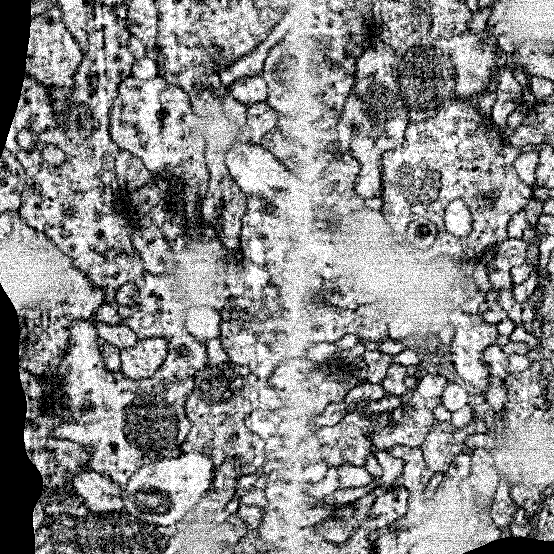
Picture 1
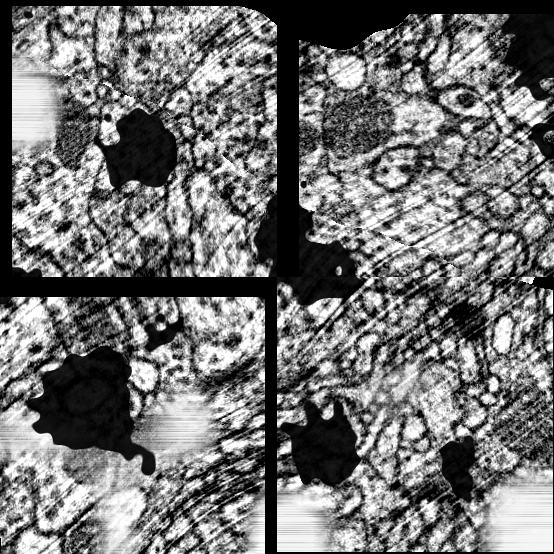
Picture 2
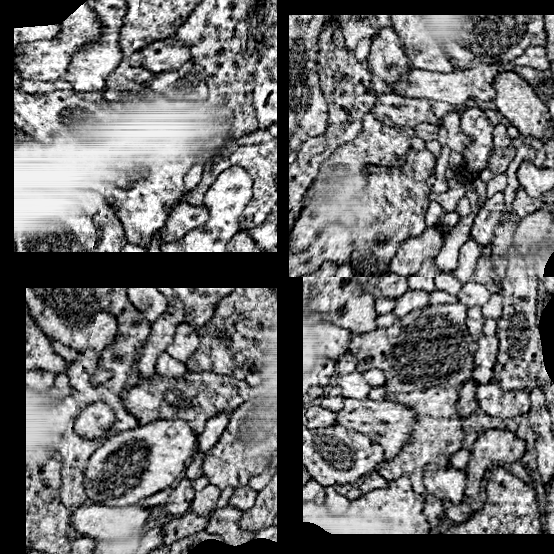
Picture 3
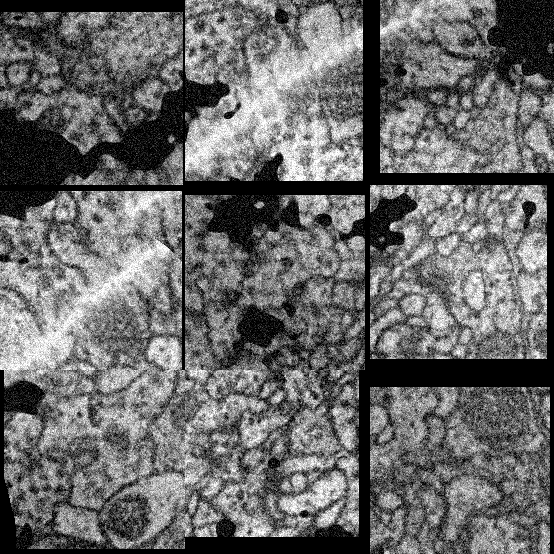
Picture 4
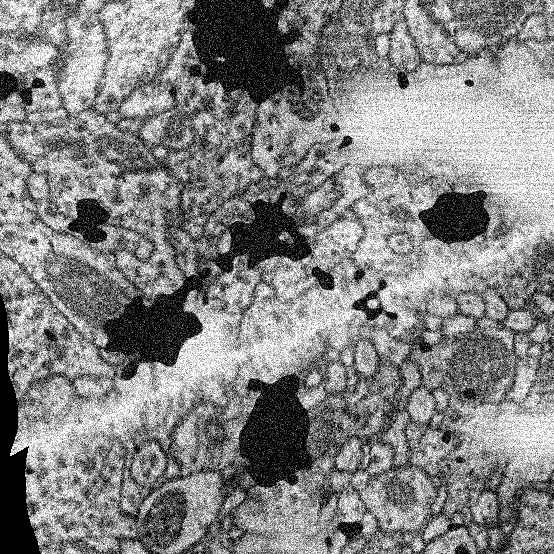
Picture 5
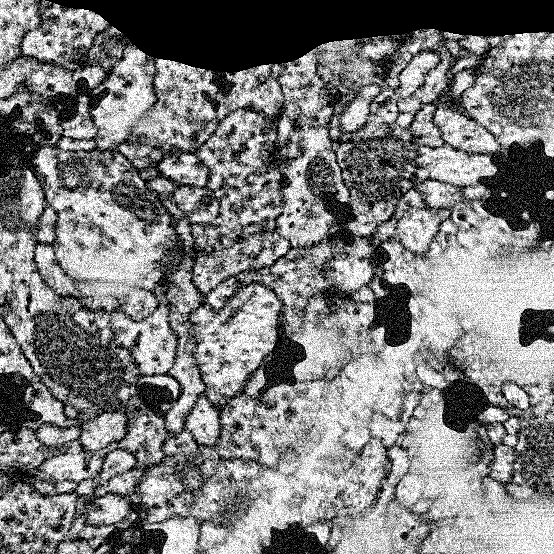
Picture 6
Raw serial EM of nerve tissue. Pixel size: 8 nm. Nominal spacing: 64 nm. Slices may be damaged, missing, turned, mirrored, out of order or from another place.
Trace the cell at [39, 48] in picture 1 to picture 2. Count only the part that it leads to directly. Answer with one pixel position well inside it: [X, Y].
[32, 47]

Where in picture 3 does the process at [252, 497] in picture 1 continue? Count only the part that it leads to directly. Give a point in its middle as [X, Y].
[206, 502]

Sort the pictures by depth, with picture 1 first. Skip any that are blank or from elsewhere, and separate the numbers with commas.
1, 2, 4, 6, 5, 3

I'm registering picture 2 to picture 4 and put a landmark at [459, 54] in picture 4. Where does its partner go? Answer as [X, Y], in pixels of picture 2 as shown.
[458, 110]

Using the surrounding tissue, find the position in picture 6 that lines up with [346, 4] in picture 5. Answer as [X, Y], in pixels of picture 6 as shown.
[367, 89]

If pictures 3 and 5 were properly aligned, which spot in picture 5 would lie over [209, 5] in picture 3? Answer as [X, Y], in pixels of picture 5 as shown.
[185, 41]

